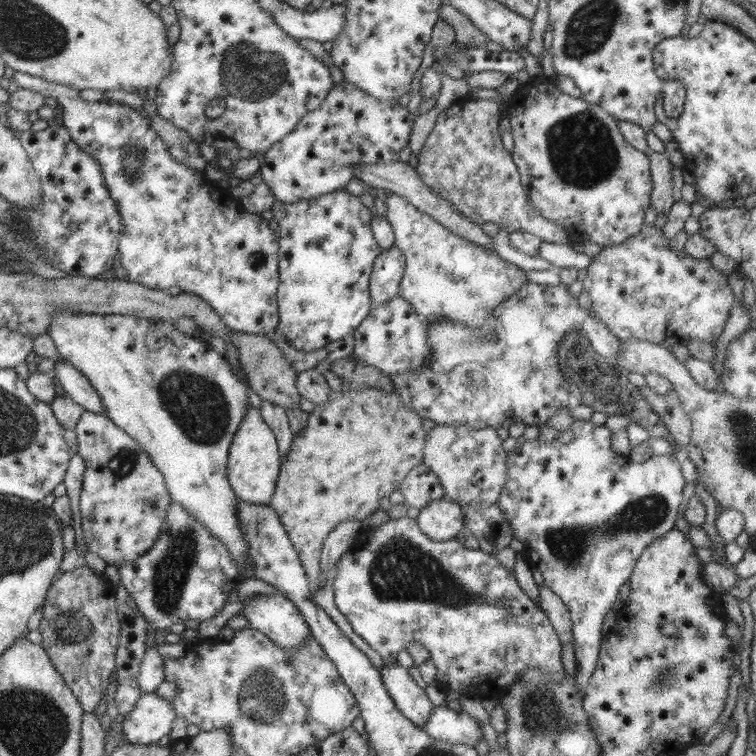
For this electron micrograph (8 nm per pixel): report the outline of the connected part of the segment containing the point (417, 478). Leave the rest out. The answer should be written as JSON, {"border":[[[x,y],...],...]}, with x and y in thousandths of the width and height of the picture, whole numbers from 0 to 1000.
{"border":[[[561,612],[542,622],[530,635],[528,647],[534,655],[536,667],[545,672],[561,672],[567,664],[587,659],[579,630]]]}

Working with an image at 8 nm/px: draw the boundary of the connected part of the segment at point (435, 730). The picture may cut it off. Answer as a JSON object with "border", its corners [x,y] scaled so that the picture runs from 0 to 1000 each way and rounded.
{"border":[[[590,931],[574,934],[560,964],[577,979],[595,984],[618,984],[628,989],[639,978],[635,958],[614,940],[601,940]]]}

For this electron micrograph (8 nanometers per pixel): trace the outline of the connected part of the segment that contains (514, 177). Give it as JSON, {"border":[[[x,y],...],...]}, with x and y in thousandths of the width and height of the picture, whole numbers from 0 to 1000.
{"border":[[[635,131],[614,135],[612,138],[601,136],[593,144],[585,147],[575,161],[573,172],[566,177],[563,187],[556,198],[552,209],[549,226],[558,237],[558,241],[591,265],[603,278],[607,278],[616,288],[624,294],[638,298],[643,294],[657,296],[673,308],[683,306],[702,307],[706,312],[713,312],[717,317],[733,323],[758,321],[754,310],[739,296],[733,296],[729,291],[720,288],[698,267],[696,249],[688,238],[677,204],[671,201],[661,185],[659,175],[659,161],[661,151],[672,138],[671,131],[664,131],[664,136],[656,136],[652,131]]]}

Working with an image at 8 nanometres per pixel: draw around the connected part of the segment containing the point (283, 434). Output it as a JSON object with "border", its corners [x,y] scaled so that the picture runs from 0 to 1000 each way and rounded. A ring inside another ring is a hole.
{"border":[[[347,526],[341,529],[345,530],[343,545],[352,562],[364,574],[369,599],[374,610],[384,595],[385,585],[389,579],[389,574],[382,563],[380,548],[376,540],[366,534],[356,533]]]}

